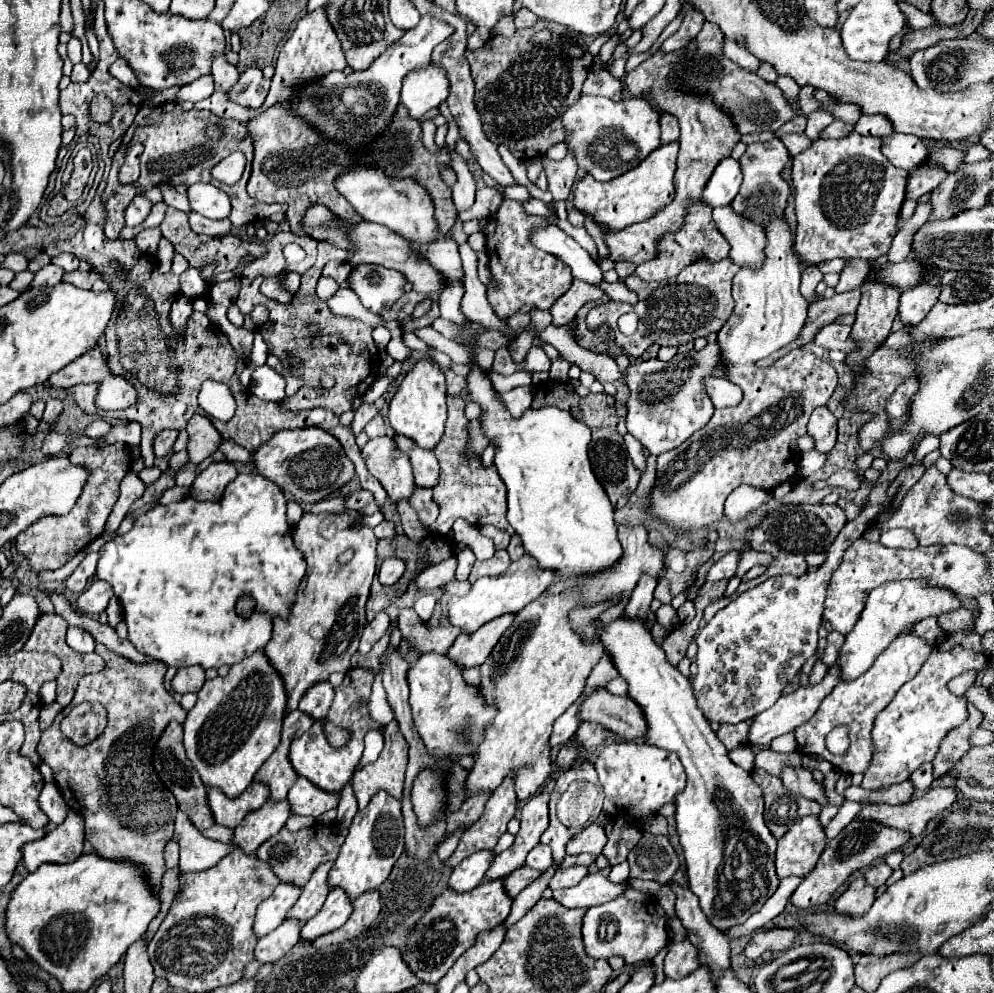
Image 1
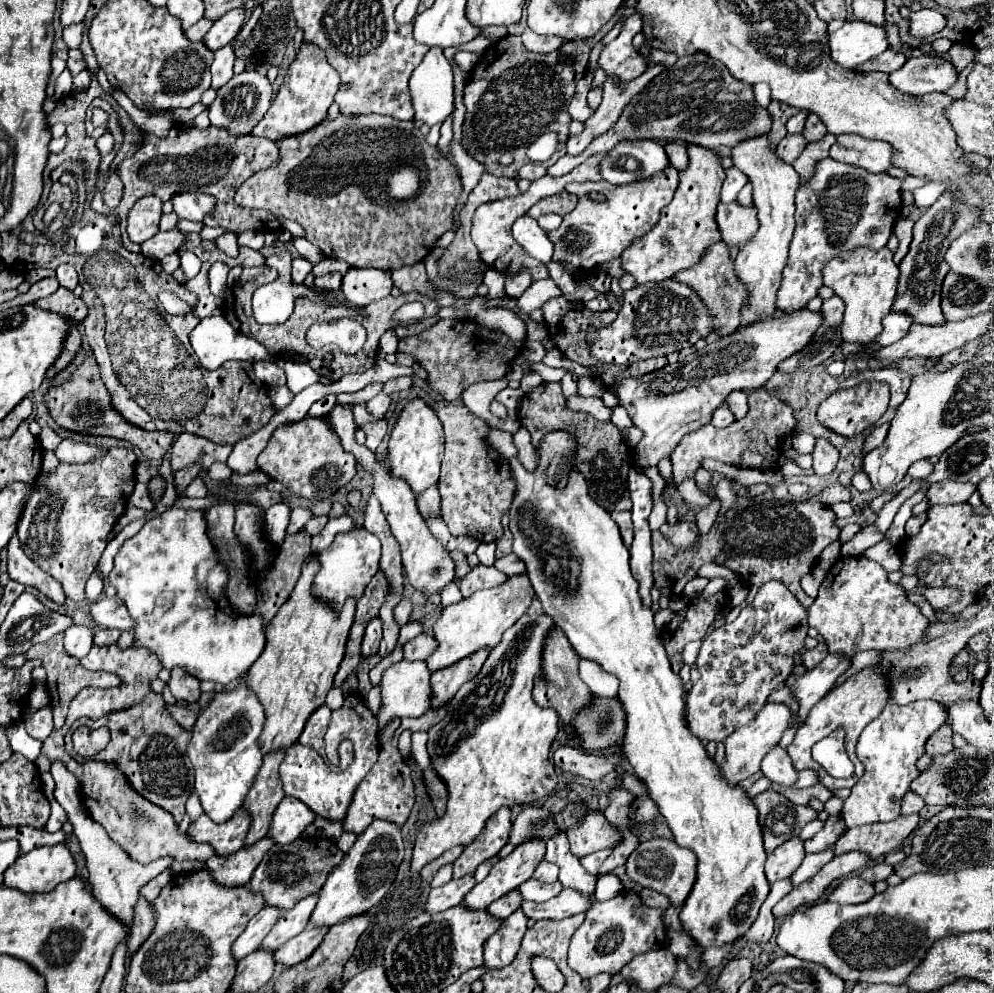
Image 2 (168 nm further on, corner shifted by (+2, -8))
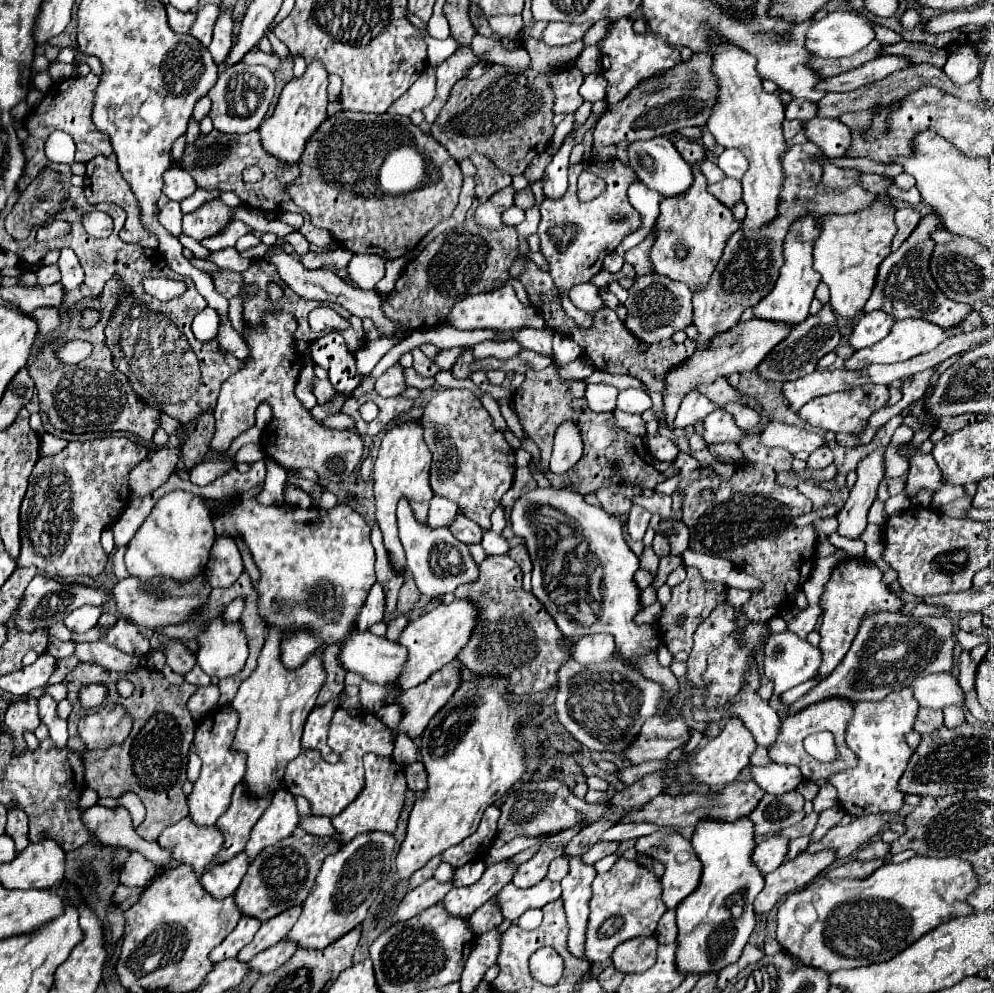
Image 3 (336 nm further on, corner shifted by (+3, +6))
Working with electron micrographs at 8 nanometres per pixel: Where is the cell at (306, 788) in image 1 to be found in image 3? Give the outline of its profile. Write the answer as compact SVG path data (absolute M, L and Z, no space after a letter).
M277 789L271 805L253 827L245 853L253 861L261 849L281 841L283 837L289 837L297 827L297 823L299 823L299 813L295 797L287 789Z

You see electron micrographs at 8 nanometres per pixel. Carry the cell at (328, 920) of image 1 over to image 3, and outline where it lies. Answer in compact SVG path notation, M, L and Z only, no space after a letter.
M283 939L283 941L279 941L277 945L273 945L273 947L261 951L261 953L257 953L257 955L249 961L251 971L257 971L257 973L261 973L261 975L263 975L263 973L271 973L273 969L281 967L295 951L297 951L295 941Z

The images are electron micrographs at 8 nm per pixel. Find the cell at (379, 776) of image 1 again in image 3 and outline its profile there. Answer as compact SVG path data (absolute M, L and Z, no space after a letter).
M365 765L365 787L359 793L357 801L353 801L345 811L333 817L333 827L341 835L339 841L347 843L359 833L367 831L387 831L393 833L399 821L399 813L405 803L407 779L403 765Z

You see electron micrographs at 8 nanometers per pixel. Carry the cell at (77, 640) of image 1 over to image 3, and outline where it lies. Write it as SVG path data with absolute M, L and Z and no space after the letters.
M81 607L65 619L65 625L73 633L85 633L97 623L101 613L103 613L103 607Z

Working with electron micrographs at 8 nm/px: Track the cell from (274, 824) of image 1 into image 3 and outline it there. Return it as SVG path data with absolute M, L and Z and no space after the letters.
M241 851L241 853L237 853L237 857L207 869L201 875L201 885L217 899L229 897L237 891L247 869L249 869L249 857Z

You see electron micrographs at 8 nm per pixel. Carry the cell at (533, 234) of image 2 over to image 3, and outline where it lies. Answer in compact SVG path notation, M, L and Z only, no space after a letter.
M509 207L507 211L505 211L505 223L507 225L519 225L521 221L525 221L525 211L521 209L521 207Z

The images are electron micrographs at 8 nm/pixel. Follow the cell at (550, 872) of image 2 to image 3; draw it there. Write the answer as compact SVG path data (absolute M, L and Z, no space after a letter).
M557 857L557 859L551 861L547 877L549 877L551 881L561 881L561 879L565 877L565 871L569 871L569 865L567 865L565 857Z

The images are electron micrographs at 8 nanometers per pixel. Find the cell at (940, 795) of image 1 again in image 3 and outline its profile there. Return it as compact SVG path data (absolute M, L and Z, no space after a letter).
M895 811L877 813L877 815L871 813L871 815L865 815L865 817L857 817L849 825L837 825L833 829L829 829L827 835L821 841L811 843L807 847L807 851L817 853L817 851L823 851L823 849L837 849L839 859L849 857L853 851L857 851L873 835L883 831L897 817L899 817L899 813L895 813Z

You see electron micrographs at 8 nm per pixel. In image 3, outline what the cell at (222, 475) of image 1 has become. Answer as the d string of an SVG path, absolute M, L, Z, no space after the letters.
M215 537L209 565L205 567L205 575L211 587L231 587L239 575L243 573L241 553L235 545L233 537Z

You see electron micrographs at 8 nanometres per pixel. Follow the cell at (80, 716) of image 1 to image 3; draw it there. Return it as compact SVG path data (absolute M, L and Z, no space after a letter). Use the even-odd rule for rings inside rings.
M77 663L77 667L65 675L63 685L67 685L67 701L73 705L73 713L69 717L69 743L67 747L71 751L77 751L83 755L85 765L85 787L95 789L99 797L123 797L123 793L133 791L143 801L147 815L143 823L137 827L137 833L145 841L155 841L161 831L165 831L169 825L177 823L179 819L187 817L187 797L181 791L181 785L185 783L185 765L189 755L189 745L193 741L195 733L195 721L189 715L185 703L195 693L195 685L181 683L171 685L165 681L165 677L159 671L153 669L135 669L133 673L117 673L107 671L101 665L95 663ZM127 679L135 685L135 691L131 697L121 697L117 693L117 681ZM89 683L107 683L109 695L107 703L121 703L125 711L133 717L133 729L131 735L125 739L125 743L103 749L103 751L89 751L79 741L78 722L87 715L88 711L77 703L79 685ZM75 699L75 701L73 701ZM80 704L80 706L79 706ZM111 771L115 775L115 781L111 779Z

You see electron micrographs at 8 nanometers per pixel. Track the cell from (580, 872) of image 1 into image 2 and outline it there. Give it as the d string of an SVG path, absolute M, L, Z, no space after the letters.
M530 879L526 883L522 883L522 887L518 887L522 899L526 901L534 901L534 903L540 903L540 901L546 901L554 895L558 895L562 891L562 885L556 881L556 883L542 883L538 879Z

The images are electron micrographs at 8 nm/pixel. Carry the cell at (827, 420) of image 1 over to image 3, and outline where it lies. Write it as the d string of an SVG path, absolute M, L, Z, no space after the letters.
M829 445L817 447L807 459L807 467L811 467L811 469L823 469L823 467L827 467L831 463L833 463L833 451L831 451Z

